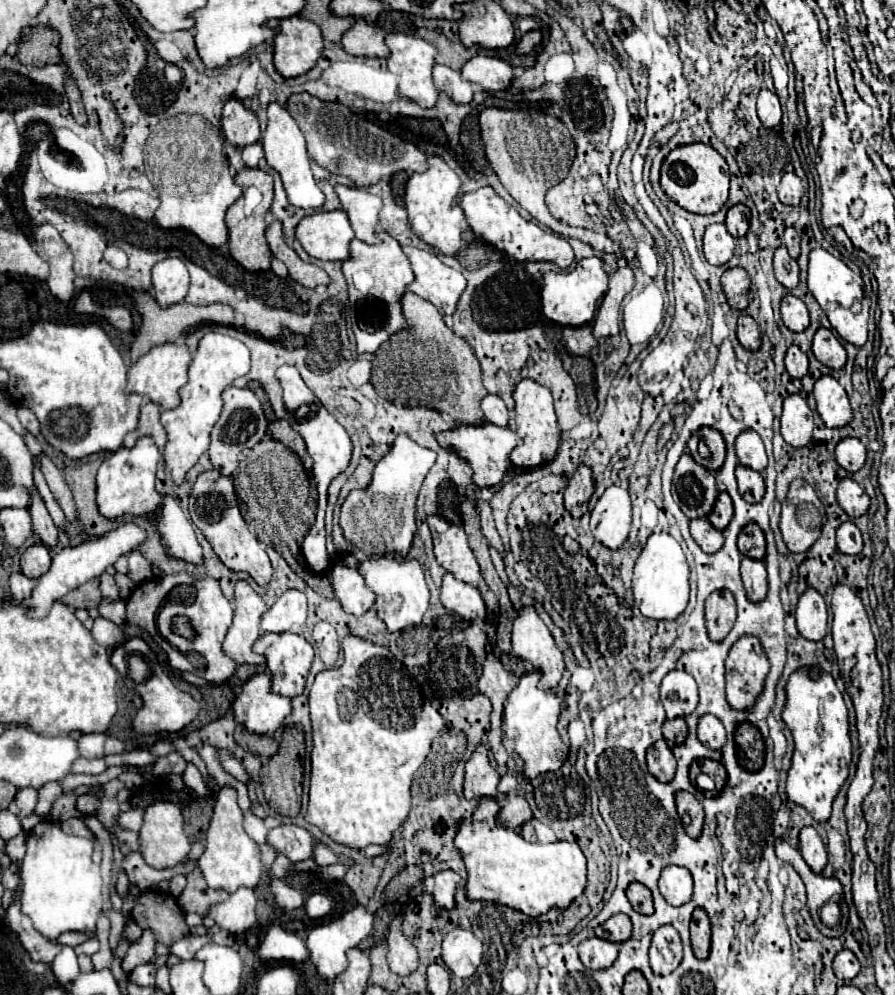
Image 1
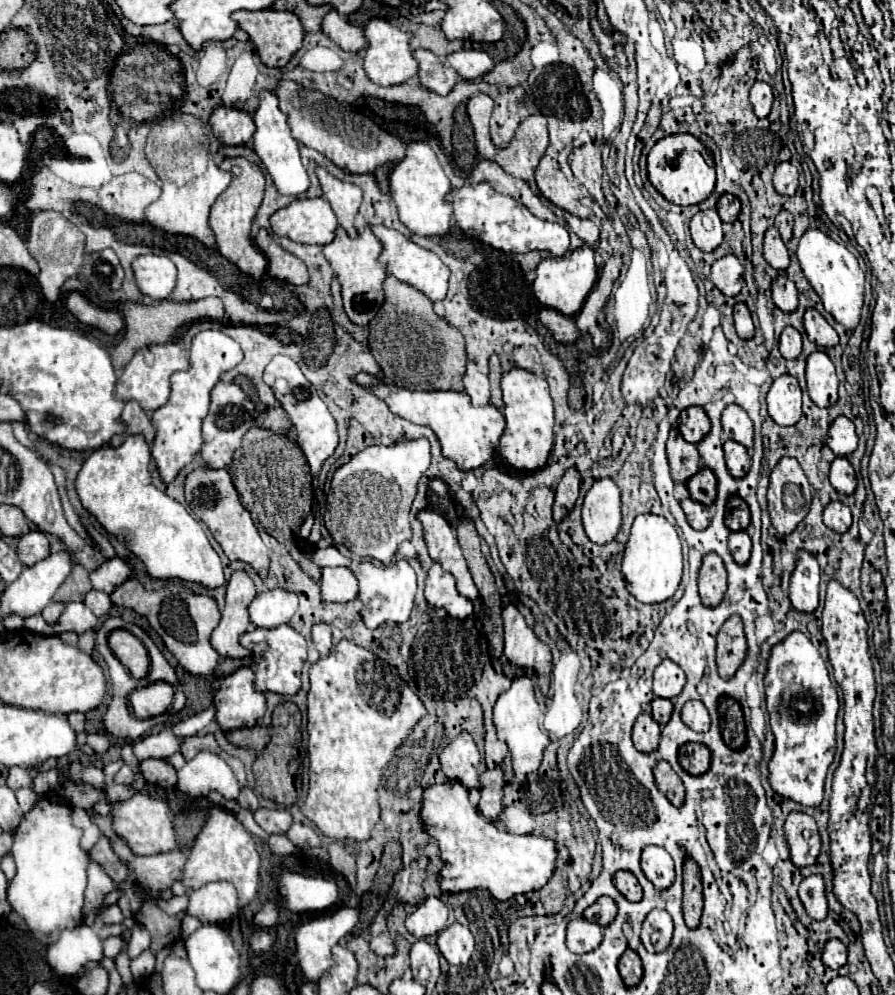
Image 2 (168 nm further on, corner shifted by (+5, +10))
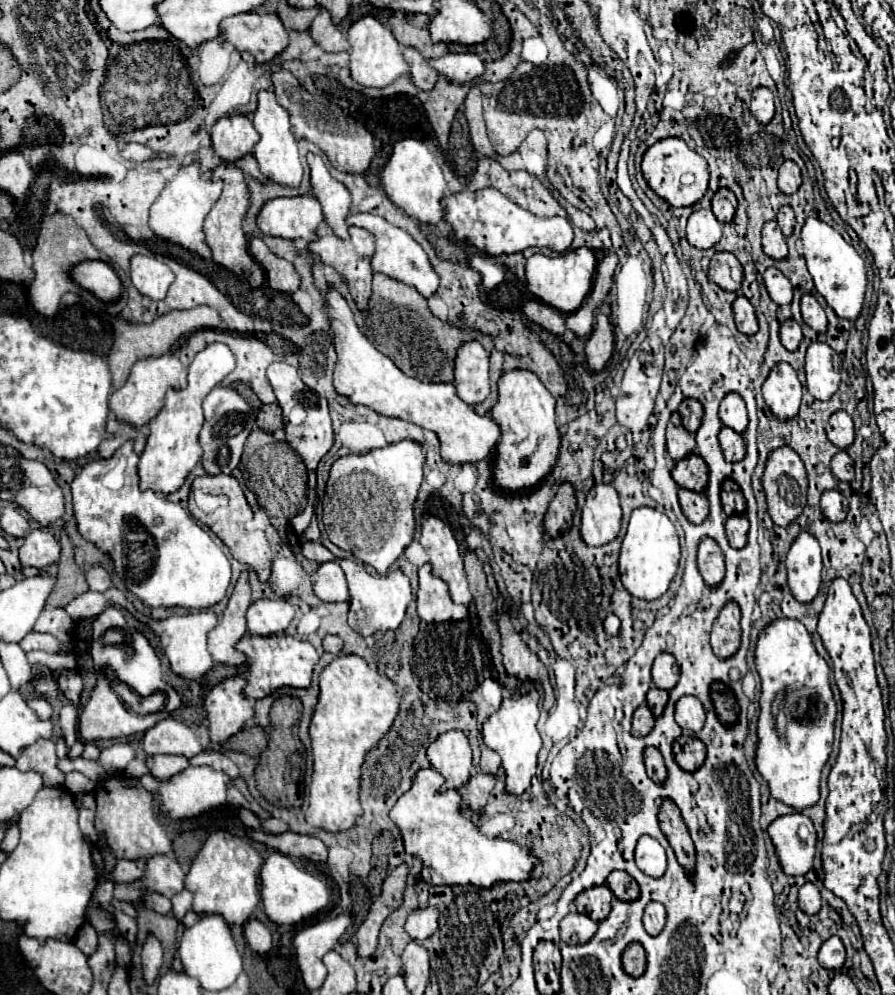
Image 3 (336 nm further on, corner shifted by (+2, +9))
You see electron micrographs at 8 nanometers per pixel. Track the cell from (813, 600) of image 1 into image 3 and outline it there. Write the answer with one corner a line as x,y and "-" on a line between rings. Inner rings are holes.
801,533
785,559
789,589
799,603
811,603
821,587
821,549
813,535

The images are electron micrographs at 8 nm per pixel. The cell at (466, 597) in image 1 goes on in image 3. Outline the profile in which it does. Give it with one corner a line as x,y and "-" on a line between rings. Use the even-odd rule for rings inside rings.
425,563
419,569
419,591
417,591
417,615
427,623
459,621
467,617
465,605
455,605
449,597
449,585
433,575
433,567

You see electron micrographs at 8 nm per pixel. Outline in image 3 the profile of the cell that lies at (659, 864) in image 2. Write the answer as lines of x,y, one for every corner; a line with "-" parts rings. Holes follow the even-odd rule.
643,835
637,841
637,849
635,849
635,863
637,867
649,875
659,879
661,875
665,875
665,867
667,867
667,857
665,857
665,849
659,845
657,839

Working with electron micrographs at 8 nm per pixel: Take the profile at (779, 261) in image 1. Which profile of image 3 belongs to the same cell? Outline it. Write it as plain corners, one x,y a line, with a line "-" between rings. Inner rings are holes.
775,221
765,223
763,227
763,251
777,261
783,261
787,257
787,243
785,237

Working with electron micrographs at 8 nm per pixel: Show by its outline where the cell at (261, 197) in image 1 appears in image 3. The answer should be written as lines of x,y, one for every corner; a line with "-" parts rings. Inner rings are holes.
221,163
215,171
213,171
217,179
223,179
223,193
219,197
219,201
213,205
213,209
209,211
207,219
205,219
205,241
213,251
213,261
227,267
229,271
233,271
235,275
243,275
247,273
247,281
251,287
259,287
263,283
263,269
261,265
251,257
249,247
247,247
247,237
243,231
243,219
245,219
245,211
249,211
249,203
251,203
251,191
245,183
243,171
231,163

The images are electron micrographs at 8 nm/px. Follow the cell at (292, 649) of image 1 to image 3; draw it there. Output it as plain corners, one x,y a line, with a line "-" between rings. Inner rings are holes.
245,635
237,645
239,651
247,653
249,659
249,677
245,687
245,697
249,699
263,699
277,689
283,687
309,687
311,673
315,663
319,661
317,651
309,641
291,637
291,635

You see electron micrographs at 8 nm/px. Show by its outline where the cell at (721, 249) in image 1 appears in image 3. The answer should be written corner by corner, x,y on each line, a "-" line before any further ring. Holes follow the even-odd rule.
711,209
693,211
687,221
687,241
697,249
711,249
719,243
723,235
723,225
715,219

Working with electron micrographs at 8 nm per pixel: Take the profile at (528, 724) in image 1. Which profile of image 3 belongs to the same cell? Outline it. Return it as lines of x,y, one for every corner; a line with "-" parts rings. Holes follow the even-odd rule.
531,689
529,693
521,695
519,699
505,699
485,723
483,723
483,741
489,749
497,751
503,759
503,769
507,775
505,789
509,793
521,795
529,785
531,777
537,771
537,753
543,745
539,731
537,731
537,721
539,721
539,693

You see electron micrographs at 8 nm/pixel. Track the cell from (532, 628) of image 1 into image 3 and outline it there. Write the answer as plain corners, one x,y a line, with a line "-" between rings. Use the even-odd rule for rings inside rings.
503,613
499,617
499,633
501,633
501,653
503,653
503,665
509,675
515,675
517,679
531,679
543,687
543,709
551,709
555,703
555,693
549,681
549,673
545,663
527,647
527,643
521,639
521,635
515,631
515,627
509,621
509,615

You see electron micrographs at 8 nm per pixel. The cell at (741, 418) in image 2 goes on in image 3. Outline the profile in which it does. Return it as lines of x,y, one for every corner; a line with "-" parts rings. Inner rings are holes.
737,393
725,395
725,399
721,401
721,407
719,407
719,417
725,427
731,427
737,433
745,433
745,427
749,425
745,401

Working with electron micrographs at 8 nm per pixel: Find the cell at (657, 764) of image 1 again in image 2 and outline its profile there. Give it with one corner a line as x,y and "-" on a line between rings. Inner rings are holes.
642,712
636,722
634,722
634,730
632,730
632,742
638,750
654,750
654,746
658,746
658,738
660,738
660,726
658,722
654,722
654,718
646,712

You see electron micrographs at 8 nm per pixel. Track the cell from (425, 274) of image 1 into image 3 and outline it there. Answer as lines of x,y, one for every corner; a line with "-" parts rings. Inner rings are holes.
355,213
347,219
349,225
355,225
355,227
363,227
367,231
371,231
375,235
375,255
373,255
373,261
371,261
371,267
375,273
383,273
383,275
389,275
391,279
397,279
405,285
411,285
415,287
423,297
431,297
437,287
439,287
439,275
433,271
431,263
429,263
429,257
425,255
423,247
403,229
387,223
383,217
379,215
371,215
371,213

